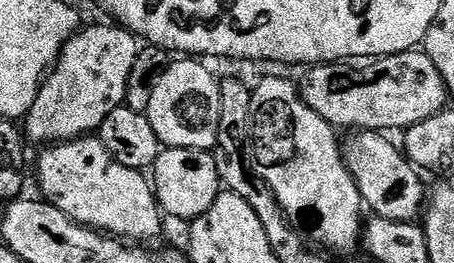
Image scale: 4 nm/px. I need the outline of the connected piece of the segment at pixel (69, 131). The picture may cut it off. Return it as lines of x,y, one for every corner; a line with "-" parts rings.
109,25
79,29
63,44
58,61
36,96
36,104
32,104
24,119
24,134
31,143
57,144
93,135
101,131
109,114
125,103
128,76
132,64
136,64
140,42
121,26

